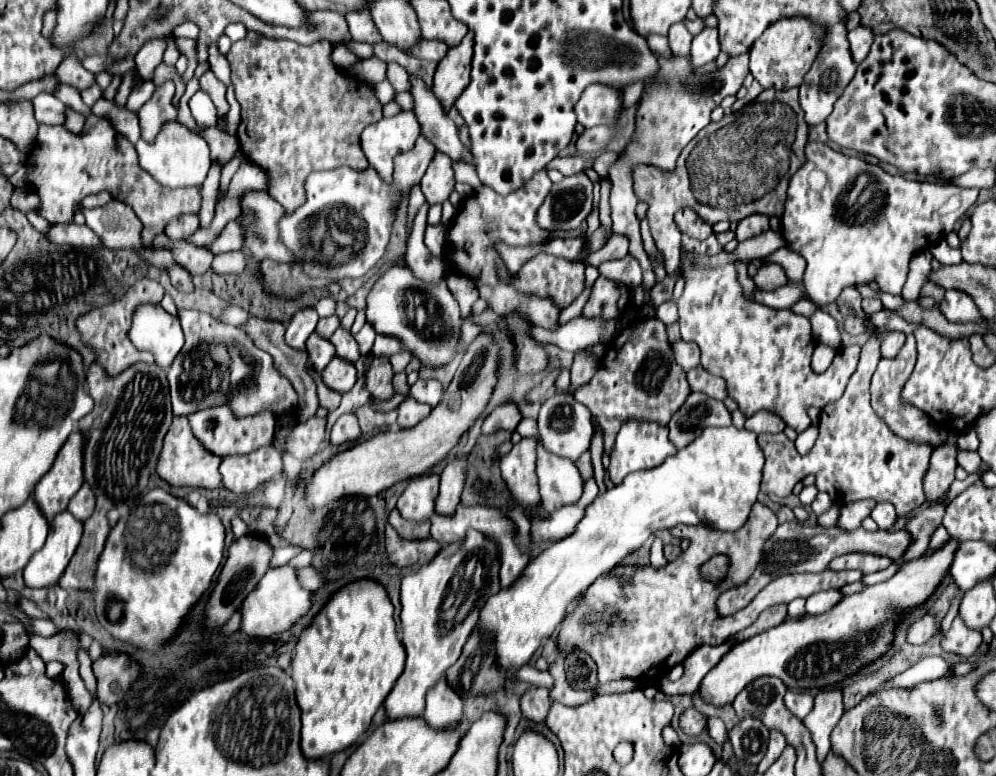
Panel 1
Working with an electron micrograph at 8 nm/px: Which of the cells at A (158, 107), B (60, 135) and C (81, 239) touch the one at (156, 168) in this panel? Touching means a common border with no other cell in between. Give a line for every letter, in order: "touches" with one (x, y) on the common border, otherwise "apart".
A: touches (158, 132)
B: touches (155, 178)
C: apart

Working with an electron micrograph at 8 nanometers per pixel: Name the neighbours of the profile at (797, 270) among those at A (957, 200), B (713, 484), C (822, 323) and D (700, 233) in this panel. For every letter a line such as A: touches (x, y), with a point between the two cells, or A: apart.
A: touches (801, 256)
B: apart
C: apart
D: apart

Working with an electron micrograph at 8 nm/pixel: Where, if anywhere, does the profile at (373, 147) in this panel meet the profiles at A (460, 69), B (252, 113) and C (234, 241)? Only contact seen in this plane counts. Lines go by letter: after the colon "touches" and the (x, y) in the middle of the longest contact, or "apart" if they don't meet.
A: apart
B: touches (360, 137)
C: apart

